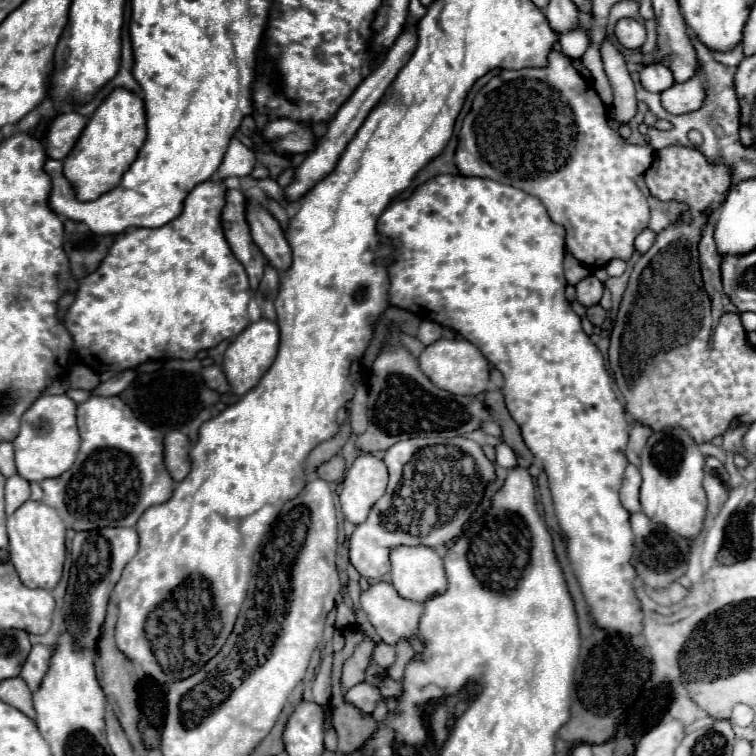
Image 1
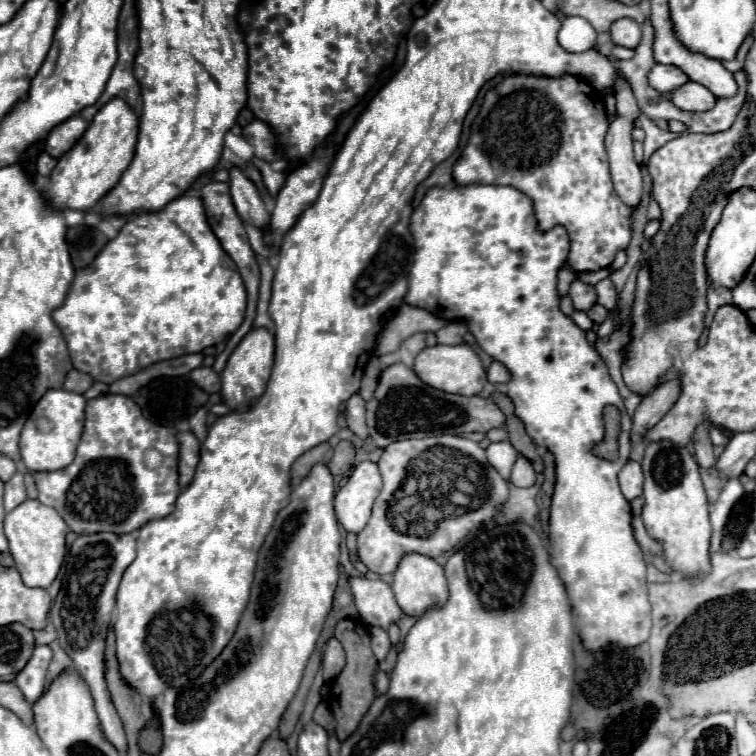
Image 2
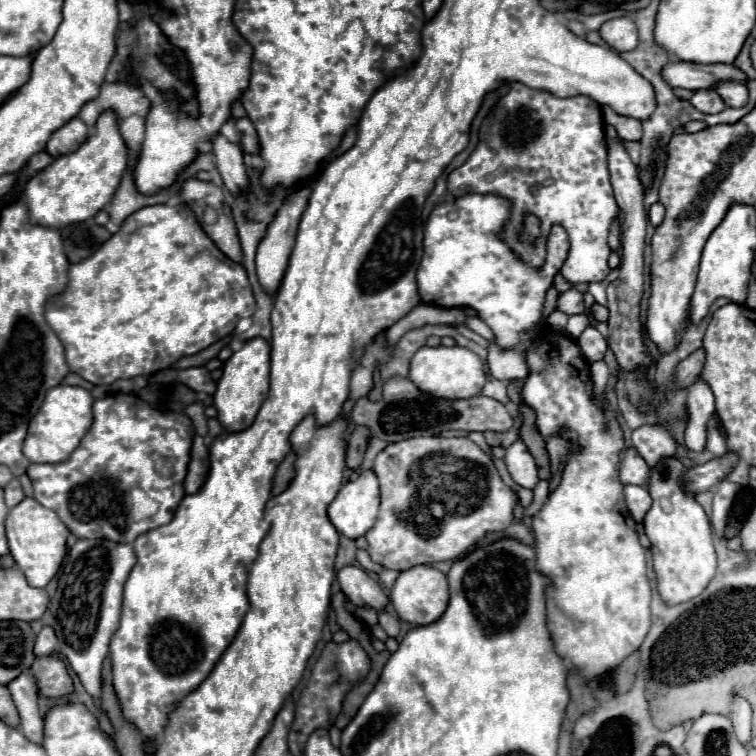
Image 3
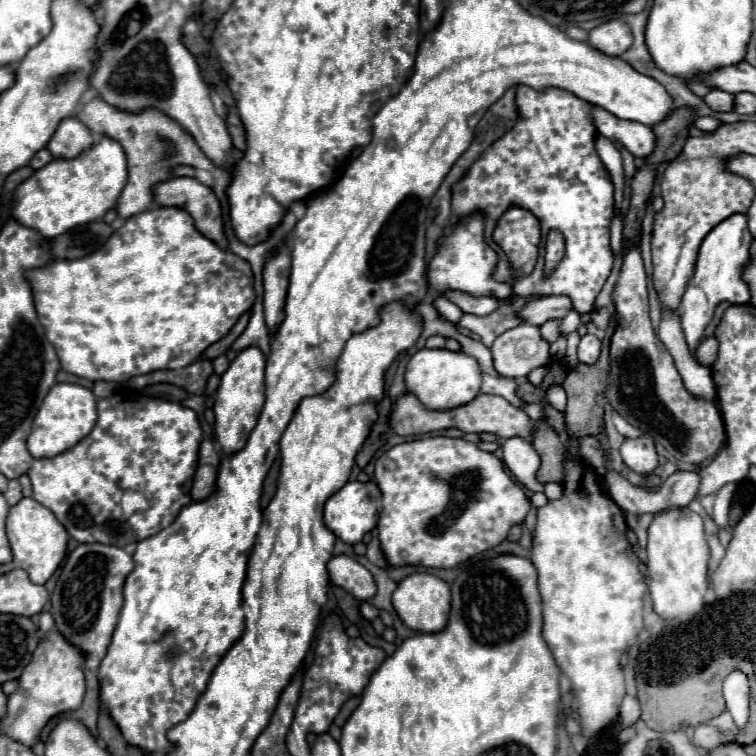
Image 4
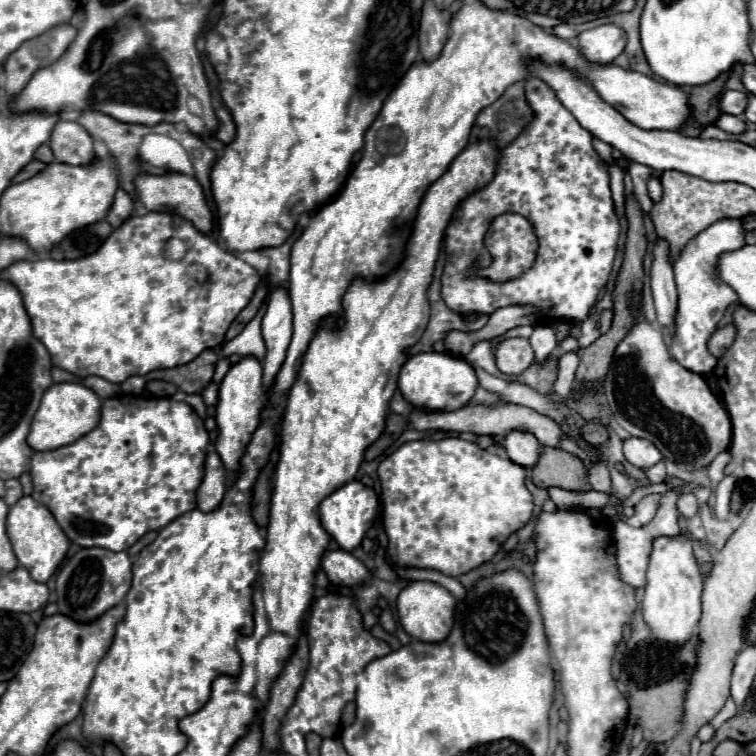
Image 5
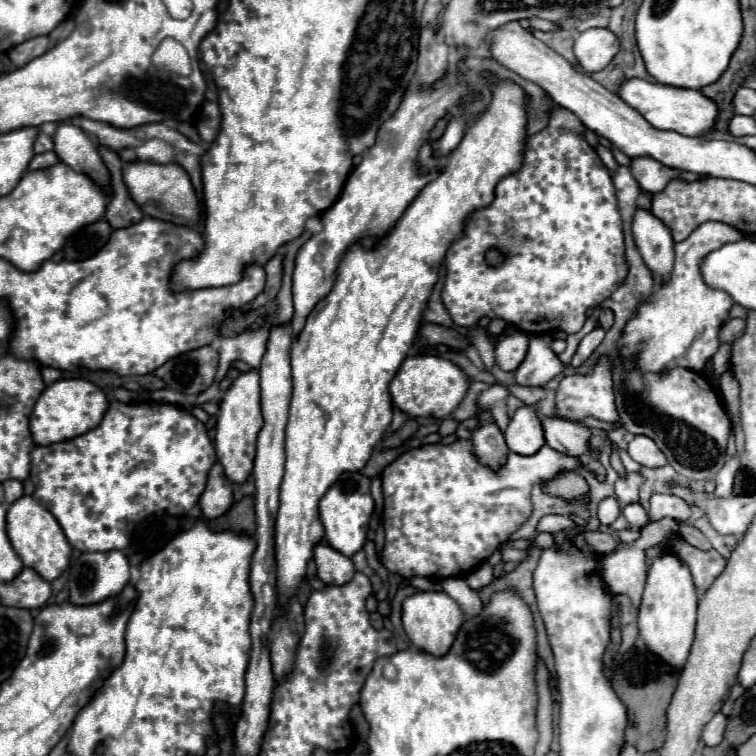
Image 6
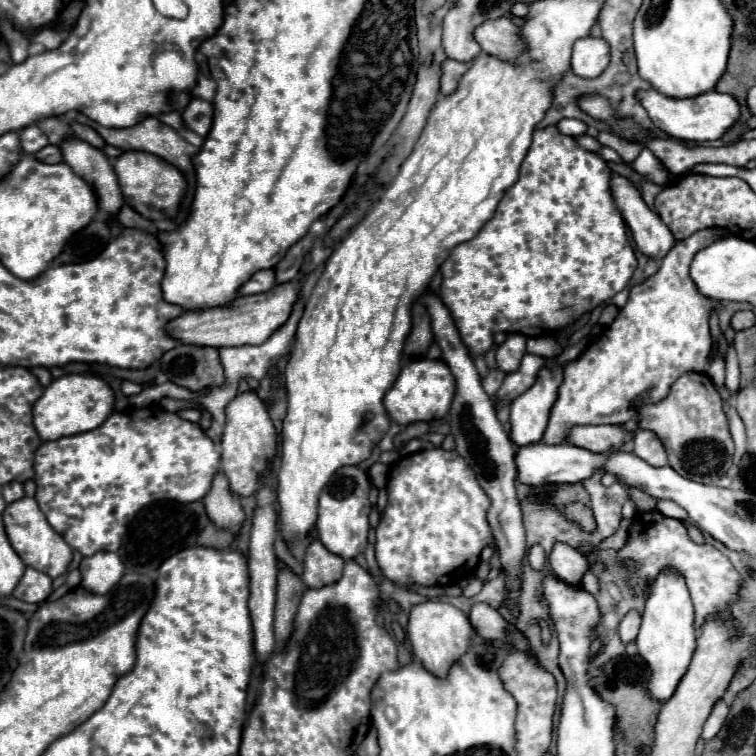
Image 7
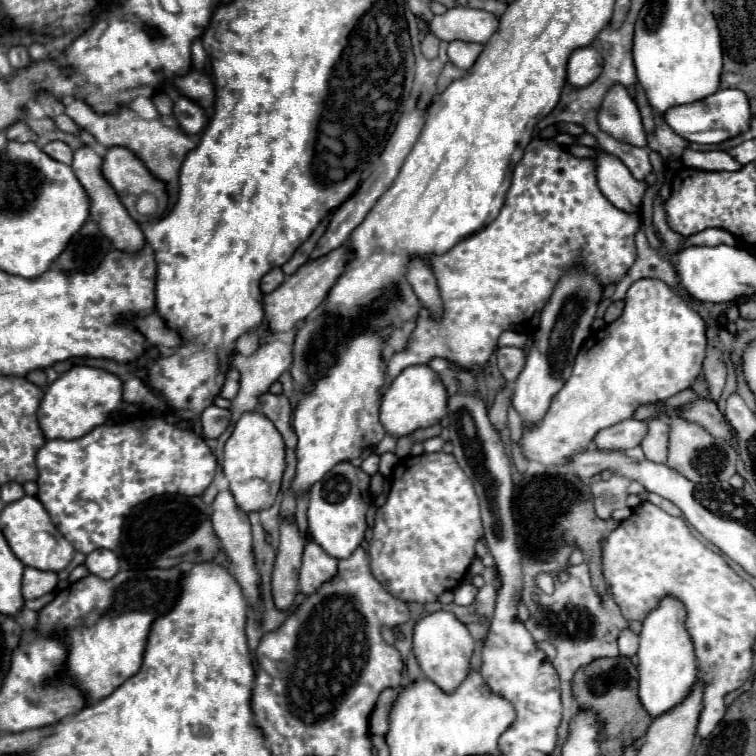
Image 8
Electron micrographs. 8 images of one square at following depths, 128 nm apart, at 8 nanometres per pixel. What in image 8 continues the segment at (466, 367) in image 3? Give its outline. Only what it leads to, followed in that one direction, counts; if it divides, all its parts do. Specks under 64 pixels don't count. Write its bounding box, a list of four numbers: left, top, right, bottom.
[380,364,448,438]

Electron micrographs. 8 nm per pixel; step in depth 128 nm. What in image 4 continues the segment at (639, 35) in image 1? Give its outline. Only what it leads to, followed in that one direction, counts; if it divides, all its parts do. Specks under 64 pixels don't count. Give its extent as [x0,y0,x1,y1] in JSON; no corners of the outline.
[588,18,634,56]

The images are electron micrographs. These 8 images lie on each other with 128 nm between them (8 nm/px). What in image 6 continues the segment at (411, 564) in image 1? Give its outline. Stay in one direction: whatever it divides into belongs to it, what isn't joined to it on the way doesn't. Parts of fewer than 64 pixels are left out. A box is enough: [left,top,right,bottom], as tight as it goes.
[402,592,464,656]

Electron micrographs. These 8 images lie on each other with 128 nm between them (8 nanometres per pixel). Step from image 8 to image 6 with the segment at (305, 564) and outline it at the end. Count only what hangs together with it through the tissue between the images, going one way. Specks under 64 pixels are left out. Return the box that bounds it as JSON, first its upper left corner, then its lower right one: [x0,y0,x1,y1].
[314,544,356,586]

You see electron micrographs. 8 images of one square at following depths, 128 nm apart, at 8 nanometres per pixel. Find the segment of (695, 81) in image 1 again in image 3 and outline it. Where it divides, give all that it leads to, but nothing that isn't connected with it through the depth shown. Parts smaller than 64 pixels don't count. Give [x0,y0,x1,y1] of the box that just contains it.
[690,90,726,114]

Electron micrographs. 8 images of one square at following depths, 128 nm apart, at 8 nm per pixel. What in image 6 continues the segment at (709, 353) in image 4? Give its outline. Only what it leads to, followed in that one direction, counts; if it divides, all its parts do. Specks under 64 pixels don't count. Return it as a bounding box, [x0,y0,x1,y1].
[720,318,746,344]

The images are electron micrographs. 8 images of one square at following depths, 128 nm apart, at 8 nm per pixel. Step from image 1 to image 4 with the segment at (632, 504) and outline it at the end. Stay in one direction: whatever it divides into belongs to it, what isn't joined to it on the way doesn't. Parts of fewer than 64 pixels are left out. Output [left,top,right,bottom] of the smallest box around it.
[620,436,658,474]

